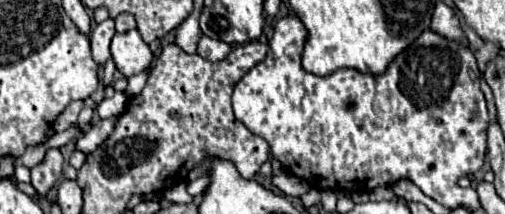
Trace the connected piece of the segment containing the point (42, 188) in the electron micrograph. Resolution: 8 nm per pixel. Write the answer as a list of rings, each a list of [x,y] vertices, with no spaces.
[[[49,148],[45,152],[43,162],[31,168],[31,186],[39,196],[45,196],[53,188],[53,184],[61,178],[61,166],[63,166],[61,152]]]

